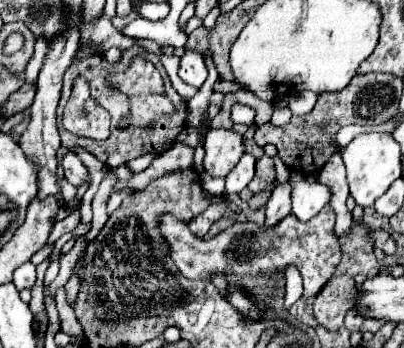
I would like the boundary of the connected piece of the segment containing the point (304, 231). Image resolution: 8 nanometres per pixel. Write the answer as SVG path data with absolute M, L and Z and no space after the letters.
M325 205L313 219L305 223L293 215L277 223L273 229L257 227L255 223L235 223L233 227L219 233L217 237L205 241L205 239L197 239L189 231L187 223L179 221L175 215L165 213L159 217L159 233L169 247L169 255L173 263L187 279L211 281L215 273L229 273L237 279L245 279L245 275L271 277L273 273L283 273L285 267L293 263L297 265L305 281L303 297L307 299L315 297L321 291L321 287L329 281L337 263L341 261L339 239L333 233L333 225L335 225L335 211L331 205Z

